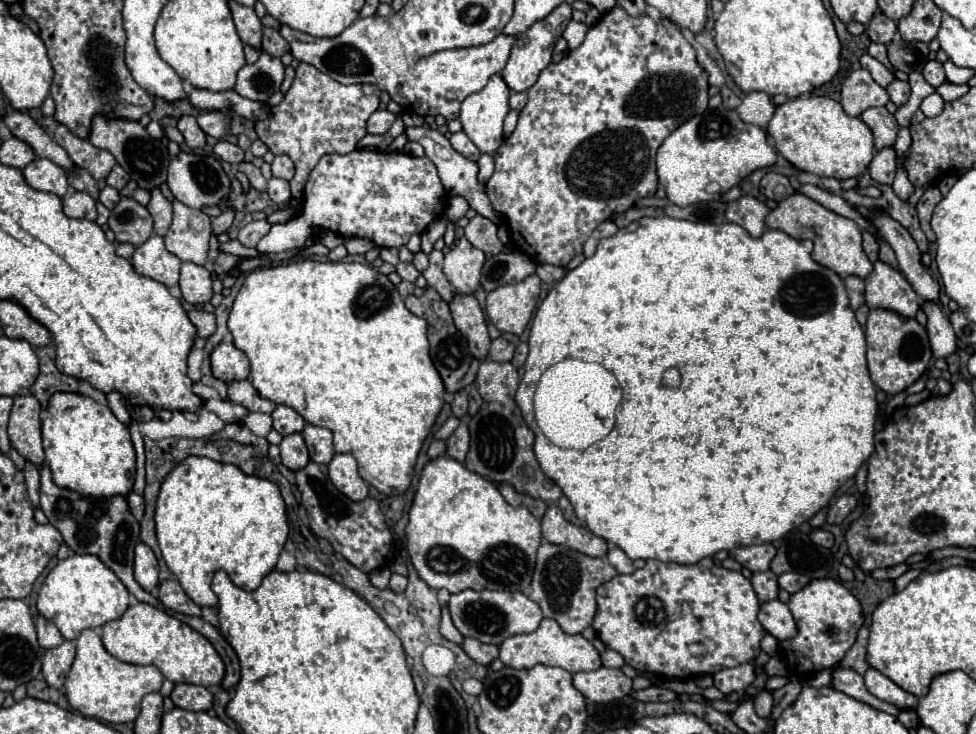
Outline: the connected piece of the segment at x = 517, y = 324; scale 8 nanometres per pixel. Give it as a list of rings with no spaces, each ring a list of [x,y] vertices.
[[[531,275],[515,285],[493,289],[486,298],[487,319],[503,333],[521,335],[539,299],[539,277]]]

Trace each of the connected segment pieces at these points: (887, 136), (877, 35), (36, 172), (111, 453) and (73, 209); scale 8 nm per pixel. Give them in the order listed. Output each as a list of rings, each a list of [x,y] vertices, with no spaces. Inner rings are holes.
[[[884,106],[871,107],[867,109],[861,119],[867,123],[867,127],[871,129],[873,137],[875,137],[875,147],[877,149],[885,149],[891,147],[895,143],[899,125],[894,117]]]
[[[877,11],[867,25],[867,35],[873,43],[889,43],[895,31],[897,31],[897,23],[887,15],[883,15],[881,11]]]
[[[33,159],[25,169],[23,169],[25,181],[37,189],[37,191],[47,191],[47,193],[55,193],[59,197],[65,195],[69,183],[67,183],[67,173],[55,165],[49,159]]]
[[[53,393],[49,399],[49,417],[43,419],[45,461],[59,487],[89,497],[129,495],[135,481],[135,449],[129,429],[111,413],[107,405],[81,393]]]
[[[77,191],[73,197],[63,199],[63,211],[65,211],[67,217],[89,219],[89,221],[95,221],[95,219],[97,219],[95,201],[93,201],[93,197],[87,195],[85,191]]]

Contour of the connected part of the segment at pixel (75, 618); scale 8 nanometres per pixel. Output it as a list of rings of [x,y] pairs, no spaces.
[[[71,555],[59,561],[47,575],[39,597],[37,611],[57,625],[67,641],[75,641],[87,627],[99,627],[119,619],[129,607],[129,591],[95,555]]]

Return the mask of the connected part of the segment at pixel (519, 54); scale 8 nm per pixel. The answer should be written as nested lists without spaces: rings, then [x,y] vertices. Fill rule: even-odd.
[[[561,3],[545,19],[533,23],[527,31],[517,35],[517,39],[513,43],[513,49],[511,49],[511,57],[509,57],[509,61],[505,65],[505,69],[501,71],[501,75],[503,75],[505,83],[509,85],[509,89],[513,89],[513,91],[527,91],[537,81],[539,73],[551,63],[553,45],[562,36],[565,25],[569,21],[571,21],[571,7],[567,3]]]

